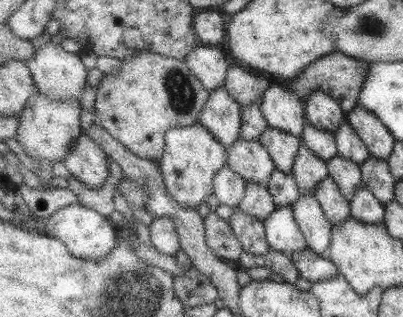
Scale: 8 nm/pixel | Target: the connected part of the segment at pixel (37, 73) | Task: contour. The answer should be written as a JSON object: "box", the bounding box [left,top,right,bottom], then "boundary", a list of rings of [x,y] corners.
{"box":[27,41,89,101],"boundary":[[[52,41],[44,43],[34,55],[32,61],[27,61],[28,68],[32,71],[32,76],[40,93],[48,95],[52,101],[78,101],[86,84],[89,83],[89,71],[84,67],[82,59],[78,54],[64,51],[61,45],[54,45]]]}

